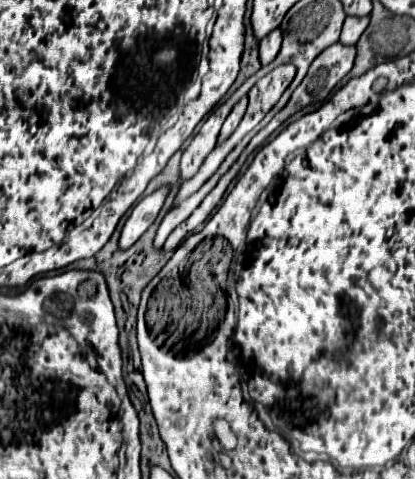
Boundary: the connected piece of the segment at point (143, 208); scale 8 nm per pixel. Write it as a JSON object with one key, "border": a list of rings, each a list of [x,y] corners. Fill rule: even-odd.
{"border":[[[163,185],[155,193],[147,195],[145,199],[141,199],[135,205],[133,213],[129,215],[129,219],[127,219],[127,223],[123,225],[123,231],[121,231],[121,239],[119,239],[121,249],[129,249],[151,227],[151,223],[157,219],[159,211],[161,211],[169,191],[171,191],[171,187]]]}

